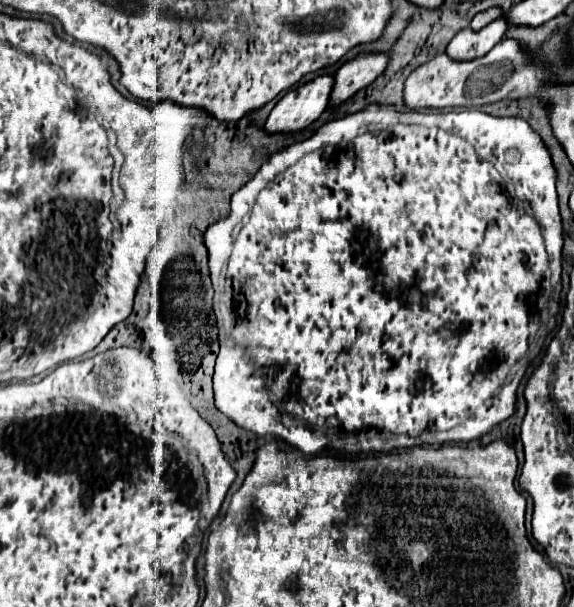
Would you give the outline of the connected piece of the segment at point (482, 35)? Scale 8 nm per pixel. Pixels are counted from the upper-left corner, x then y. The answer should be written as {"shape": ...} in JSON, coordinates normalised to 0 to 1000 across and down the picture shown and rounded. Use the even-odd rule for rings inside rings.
{"shape":[[[882,26],[864,30],[861,36],[854,36],[850,43],[843,43],[833,53],[808,46],[784,66],[777,89],[794,99],[822,99],[822,96],[843,92],[878,63],[882,49],[885,49]]]}

